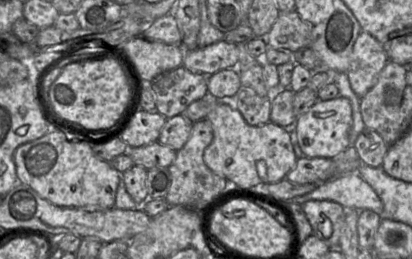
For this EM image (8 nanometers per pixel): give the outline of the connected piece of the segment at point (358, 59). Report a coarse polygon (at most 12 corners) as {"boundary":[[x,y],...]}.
{"boundary":[[362,30],[346,72],[358,97],[388,61],[382,44]]}

